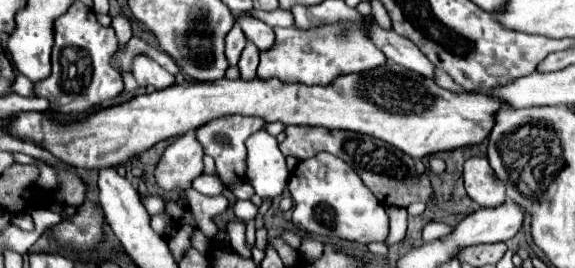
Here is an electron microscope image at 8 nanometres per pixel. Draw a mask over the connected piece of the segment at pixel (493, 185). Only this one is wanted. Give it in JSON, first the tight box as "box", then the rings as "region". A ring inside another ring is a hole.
{"box":[464,157,506,207],"region":[[[470,157],[464,161],[464,187],[466,193],[480,207],[496,207],[506,201],[504,181],[500,181],[486,157]]]}

